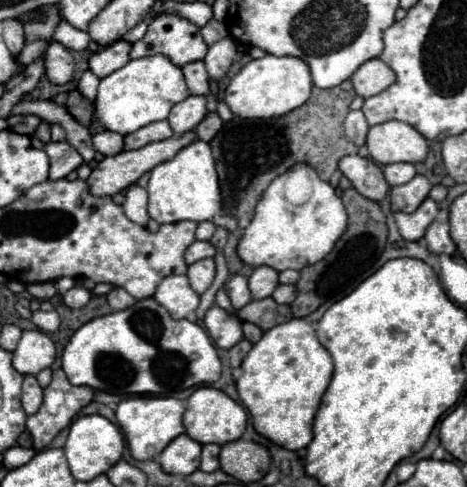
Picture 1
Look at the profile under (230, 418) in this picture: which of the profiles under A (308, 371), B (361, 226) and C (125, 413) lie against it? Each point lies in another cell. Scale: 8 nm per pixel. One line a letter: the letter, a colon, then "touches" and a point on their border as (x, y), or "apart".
A: touches (246, 412)
B: apart
C: touches (183, 415)

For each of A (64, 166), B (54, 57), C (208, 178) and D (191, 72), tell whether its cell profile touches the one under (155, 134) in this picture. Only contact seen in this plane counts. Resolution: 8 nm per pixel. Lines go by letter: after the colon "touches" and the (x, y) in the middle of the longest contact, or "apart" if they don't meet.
A: apart
B: apart
C: apart
D: apart

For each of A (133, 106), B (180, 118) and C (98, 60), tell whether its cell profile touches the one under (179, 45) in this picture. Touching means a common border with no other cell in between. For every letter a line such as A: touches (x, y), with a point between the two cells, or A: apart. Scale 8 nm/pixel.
A: touches (159, 54)
B: apart
C: touches (129, 52)

